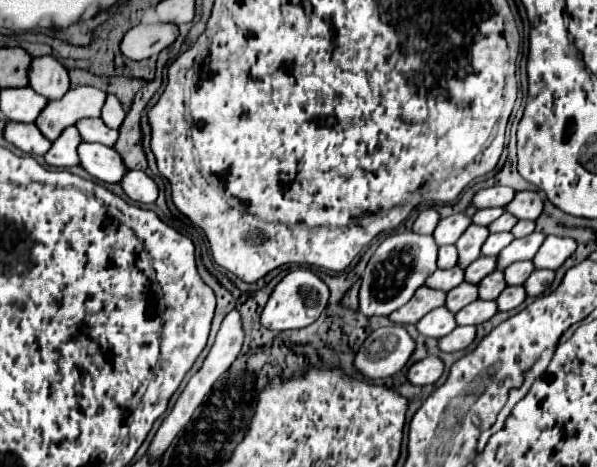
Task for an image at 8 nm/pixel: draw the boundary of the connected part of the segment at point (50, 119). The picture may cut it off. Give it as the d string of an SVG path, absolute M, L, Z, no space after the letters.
M87 85L69 89L61 99L49 101L45 105L35 125L49 141L53 141L61 133L61 129L75 125L77 119L99 117L103 101L105 101L105 91L101 89Z

